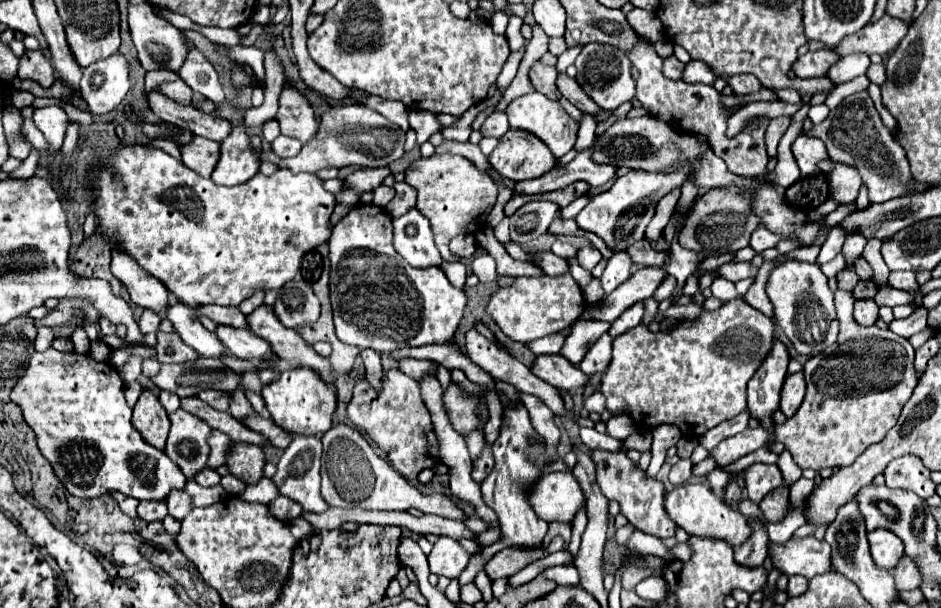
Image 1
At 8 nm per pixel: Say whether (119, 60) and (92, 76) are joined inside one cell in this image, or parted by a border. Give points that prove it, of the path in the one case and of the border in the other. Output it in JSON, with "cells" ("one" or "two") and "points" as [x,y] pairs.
{"cells":"one","points":[[105,65]]}

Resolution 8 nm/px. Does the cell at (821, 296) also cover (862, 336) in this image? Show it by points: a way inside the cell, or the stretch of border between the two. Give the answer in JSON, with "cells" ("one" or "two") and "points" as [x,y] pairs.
{"cells":"two","points":[[808,358],[820,355],[827,347],[838,341],[839,320],[837,319],[834,304],[834,292]]}

